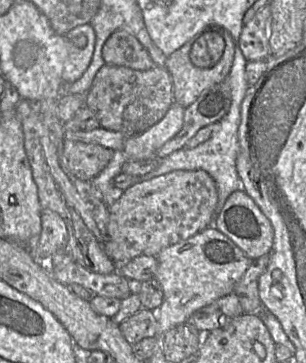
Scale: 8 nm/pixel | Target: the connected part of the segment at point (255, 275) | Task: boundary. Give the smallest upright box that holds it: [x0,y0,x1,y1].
[234,255,270,313]

